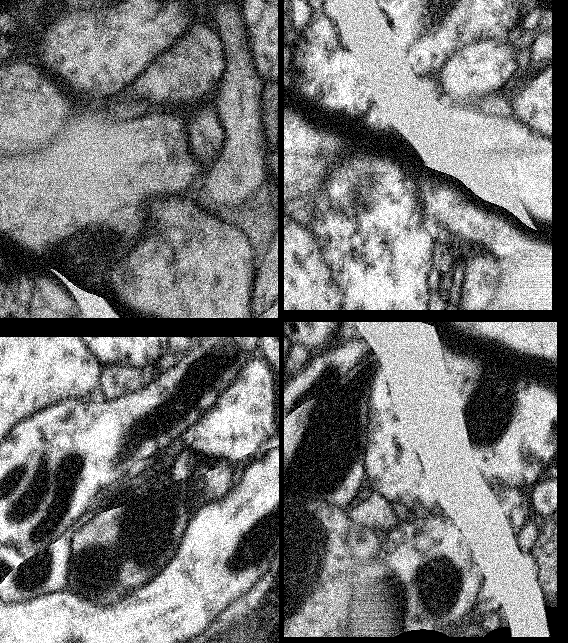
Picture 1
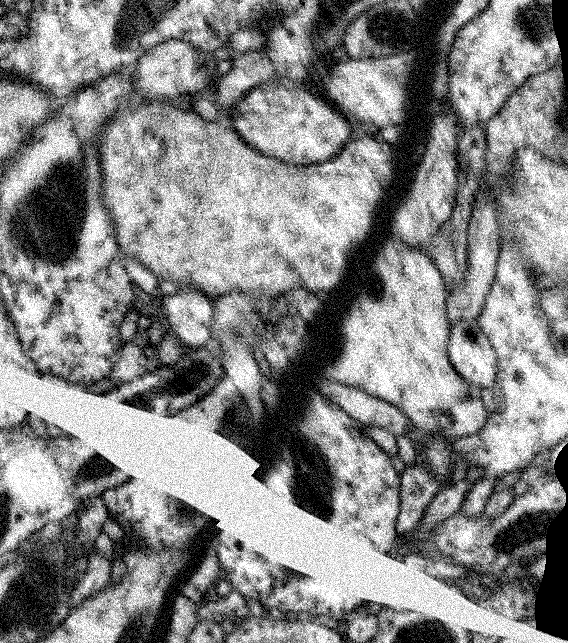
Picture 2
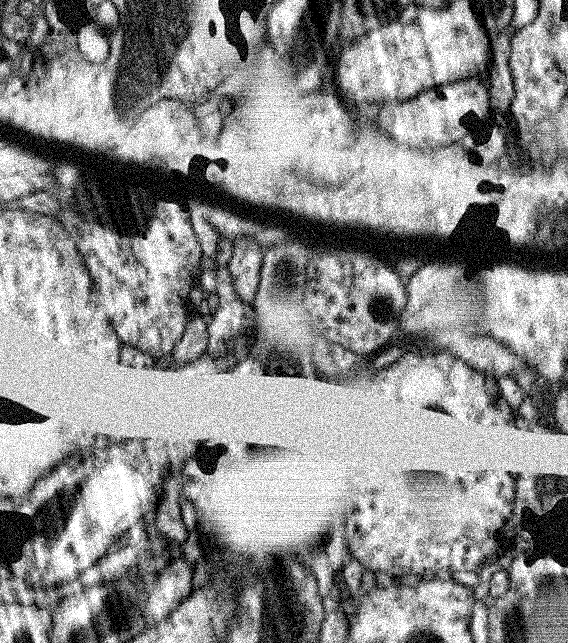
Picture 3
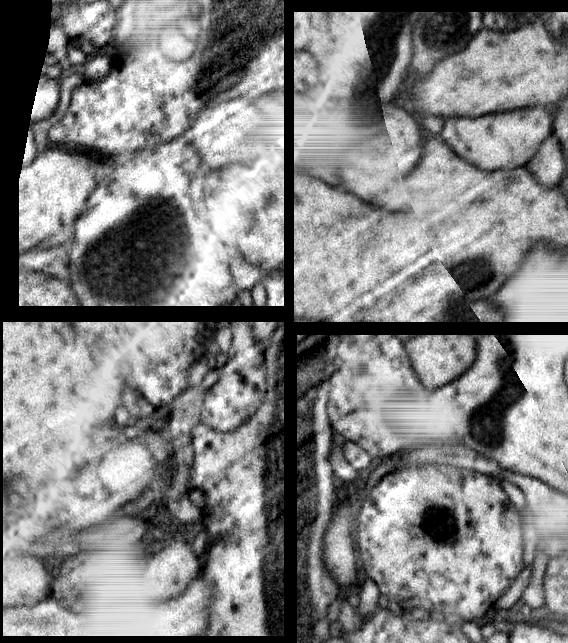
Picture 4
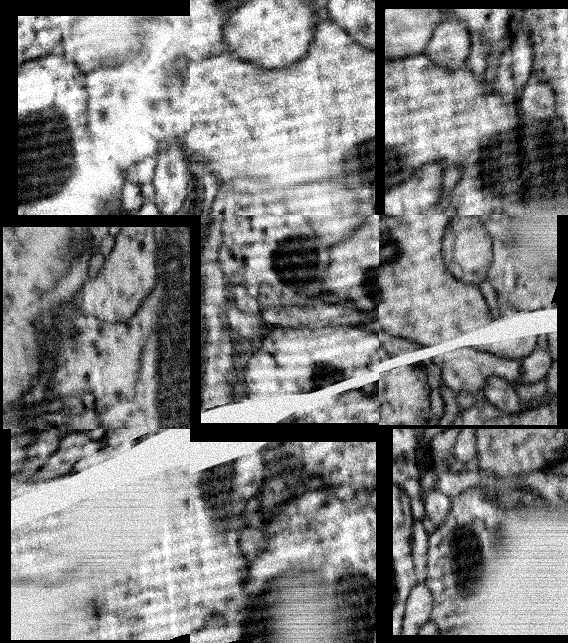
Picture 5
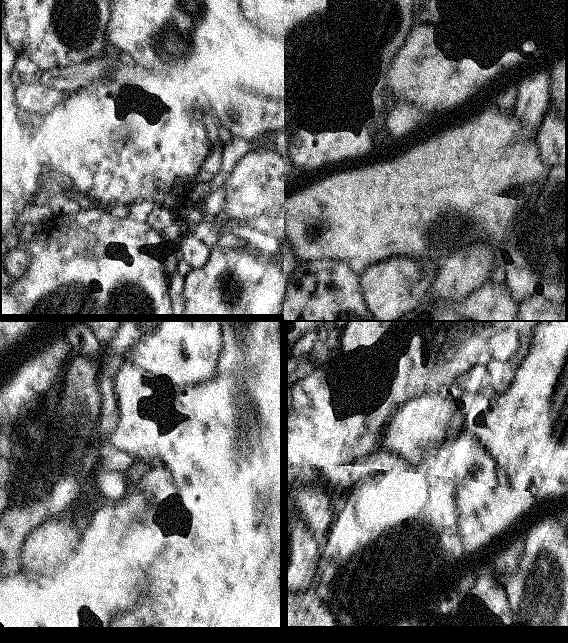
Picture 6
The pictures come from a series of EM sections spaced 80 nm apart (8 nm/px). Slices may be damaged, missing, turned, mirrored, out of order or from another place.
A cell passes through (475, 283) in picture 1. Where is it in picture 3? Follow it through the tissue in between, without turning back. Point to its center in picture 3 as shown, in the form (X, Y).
(245, 266)

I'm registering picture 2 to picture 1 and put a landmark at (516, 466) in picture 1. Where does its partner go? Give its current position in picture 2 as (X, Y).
(331, 605)

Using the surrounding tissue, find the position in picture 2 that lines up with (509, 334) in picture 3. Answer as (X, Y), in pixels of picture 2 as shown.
(378, 394)

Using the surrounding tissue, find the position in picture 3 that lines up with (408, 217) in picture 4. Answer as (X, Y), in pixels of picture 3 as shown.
(356, 188)

